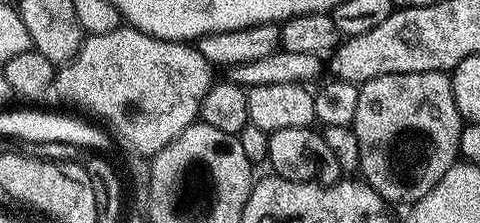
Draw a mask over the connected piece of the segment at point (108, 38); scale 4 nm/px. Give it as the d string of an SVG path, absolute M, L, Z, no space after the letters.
M122 24L114 32L87 35L76 57L57 69L51 93L68 106L81 106L85 115L93 114L88 115L93 119L105 118L111 133L115 137L117 134L132 152L140 156L155 156L165 150L187 126L197 121L202 100L214 81L212 74L214 67L195 45L151 38L146 32Z

